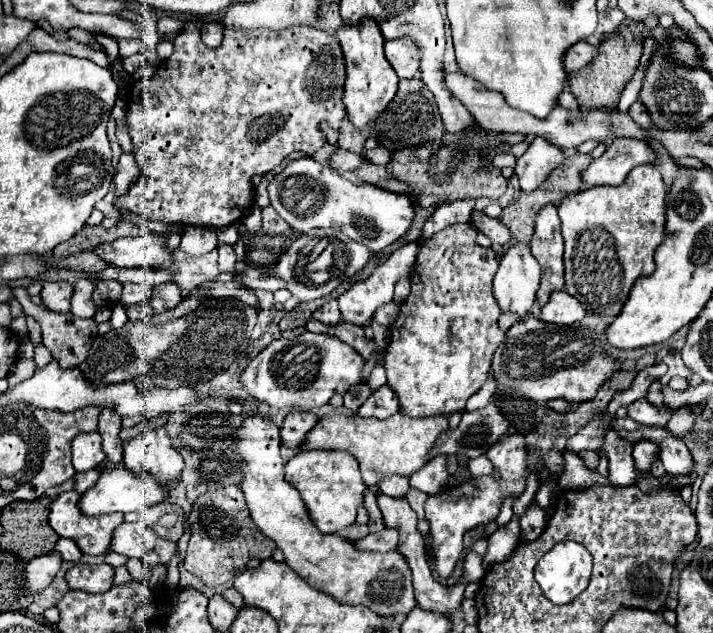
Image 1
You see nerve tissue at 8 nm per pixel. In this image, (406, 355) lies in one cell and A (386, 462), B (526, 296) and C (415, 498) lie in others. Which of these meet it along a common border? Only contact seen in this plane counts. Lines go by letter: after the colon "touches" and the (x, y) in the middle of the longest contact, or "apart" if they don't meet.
A: touches (422, 416)
B: touches (492, 288)
C: apart

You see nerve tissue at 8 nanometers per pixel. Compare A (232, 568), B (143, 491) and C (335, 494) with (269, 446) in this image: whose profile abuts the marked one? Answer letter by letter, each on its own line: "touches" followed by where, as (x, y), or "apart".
A: touches (253, 521)
B: apart
C: touches (304, 504)

